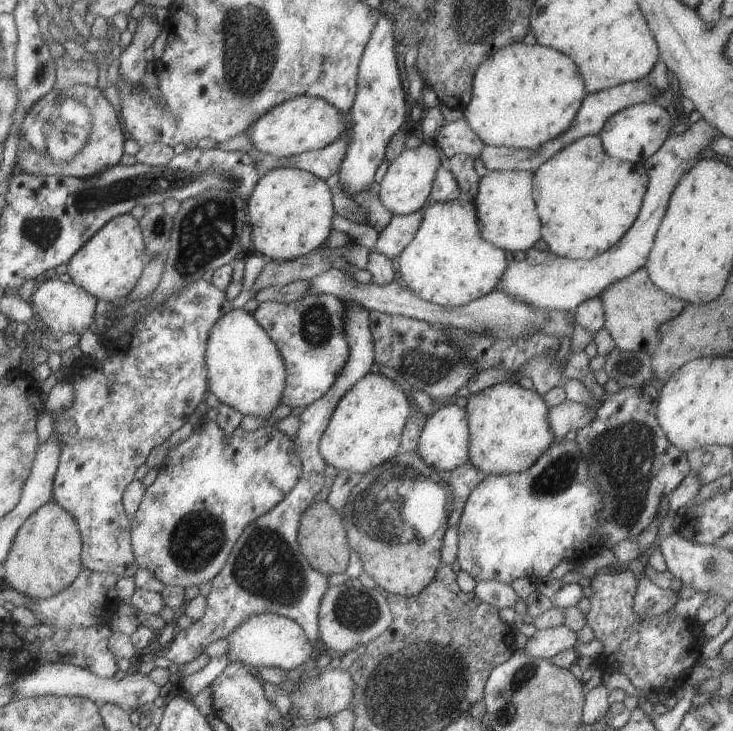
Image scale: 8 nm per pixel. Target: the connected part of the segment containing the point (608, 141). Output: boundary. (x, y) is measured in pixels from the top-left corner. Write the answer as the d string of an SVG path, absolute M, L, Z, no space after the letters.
M638 103L613 114L598 133L604 152L620 162L643 164L668 138L671 132L671 116L657 103Z

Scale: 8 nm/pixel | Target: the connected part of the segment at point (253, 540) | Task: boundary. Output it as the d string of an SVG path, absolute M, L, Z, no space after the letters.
M344 302L344 334L348 343L349 354L335 382L325 394L312 402L299 414L299 426L292 441L295 452L301 460L301 474L295 486L283 496L279 504L271 507L267 514L259 516L243 528L235 540L225 566L211 581L211 588L206 596L206 610L203 618L193 621L186 629L176 629L169 644L157 652L170 660L173 667L195 660L208 644L226 638L241 622L253 614L276 614L296 622L306 633L312 645L320 646L318 632L318 612L321 598L325 594L327 577L309 566L299 550L297 531L303 511L309 506L315 494L323 488L323 470L325 461L319 456L319 439L323 436L327 423L334 413L339 399L359 378L369 373L375 360L374 343L368 328L368 312L362 307Z

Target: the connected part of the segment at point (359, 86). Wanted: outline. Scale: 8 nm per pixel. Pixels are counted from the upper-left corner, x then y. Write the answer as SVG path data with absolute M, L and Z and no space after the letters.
M381 14L375 22L375 27L371 30L371 35L359 60L356 73L356 94L352 108L348 112L350 120L347 124L348 144L337 171L341 191L348 197L355 196L373 182L373 175L384 158L387 144L391 136L403 124L405 114L407 114L407 110L405 110L405 92L403 92L403 86L401 86L399 68L397 68L397 60L395 60L395 34L398 31L393 28L393 22L387 18L386 14Z

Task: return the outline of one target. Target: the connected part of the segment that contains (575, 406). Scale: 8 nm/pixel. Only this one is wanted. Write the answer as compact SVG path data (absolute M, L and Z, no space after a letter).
M563 400L555 406L548 407L547 422L556 438L564 437L566 432L579 430L595 418L593 408L570 400Z

